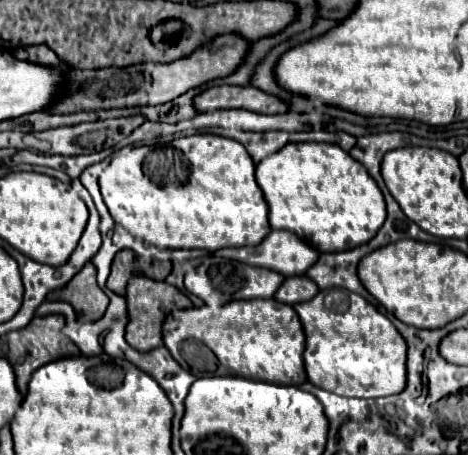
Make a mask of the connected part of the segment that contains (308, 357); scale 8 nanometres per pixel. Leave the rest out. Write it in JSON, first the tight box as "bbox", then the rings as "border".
{"bbox":[293,289,407,399],"border":[[[325,289],[315,299],[293,307],[305,329],[305,369],[315,387],[357,399],[389,397],[405,389],[407,343],[395,325],[361,295],[345,289]]]}

